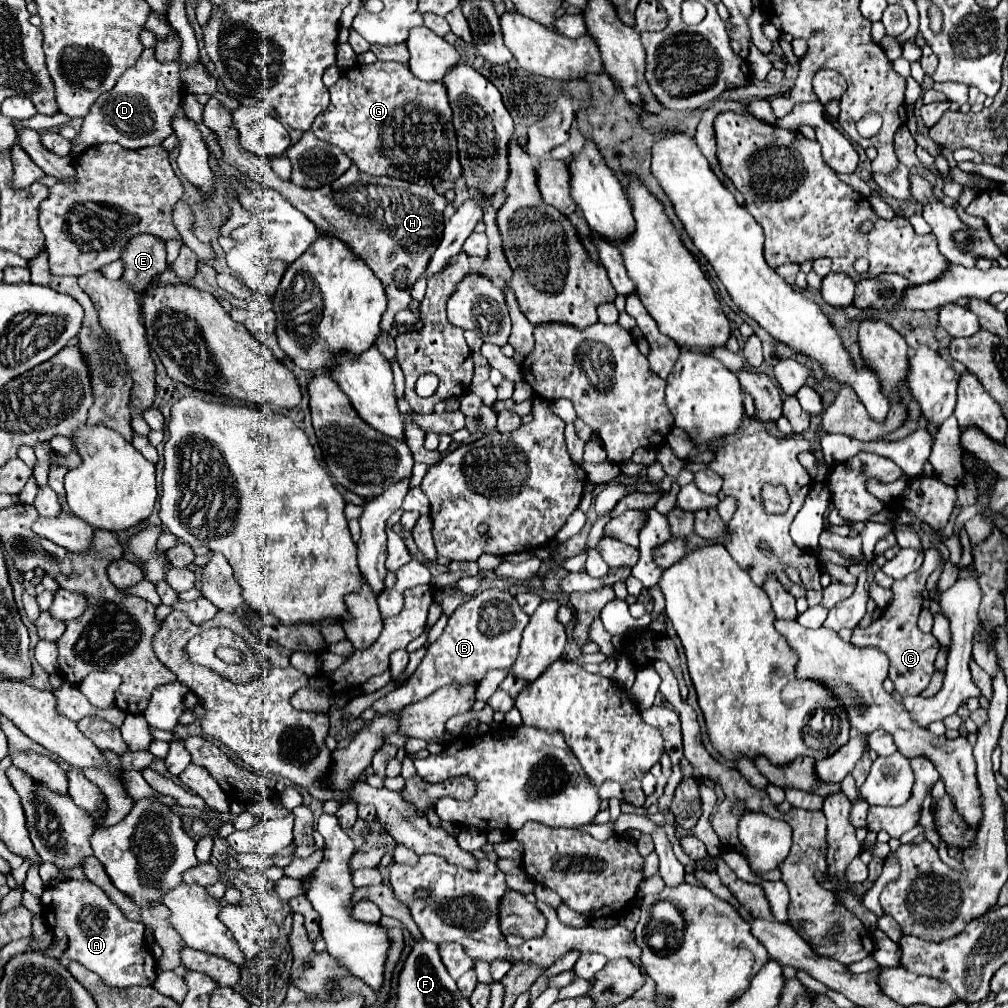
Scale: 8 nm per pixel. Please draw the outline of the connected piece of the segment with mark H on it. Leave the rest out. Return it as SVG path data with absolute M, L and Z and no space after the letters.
M215 98L205 104L203 124L213 130L217 142L223 150L223 160L235 166L241 174L255 180L263 188L277 190L287 198L297 210L301 210L321 234L329 234L345 242L357 258L361 258L373 274L381 280L387 294L387 312L381 320L381 330L391 330L393 316L411 302L411 288L415 280L425 272L433 252L443 236L443 208L447 200L433 190L431 184L419 186L413 182L403 182L391 176L373 178L363 174L355 164L339 182L321 188L301 188L289 180L281 180L265 158L247 154L239 146L239 136L231 122L231 112L225 110Z

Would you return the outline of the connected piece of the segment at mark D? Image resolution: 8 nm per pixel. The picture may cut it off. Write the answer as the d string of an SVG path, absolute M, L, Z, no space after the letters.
M147 48L143 50L135 66L125 70L119 76L117 84L109 92L101 94L101 98L97 98L97 102L85 116L81 134L75 138L73 144L83 142L87 146L97 146L103 142L117 142L127 150L159 146L167 136L173 134L171 118L177 112L183 94L185 92L181 92L179 66L175 62L159 62L153 48Z

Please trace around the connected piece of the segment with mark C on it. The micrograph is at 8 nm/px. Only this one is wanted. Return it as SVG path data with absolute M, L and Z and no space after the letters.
M933 548L927 550L923 566L917 572L911 572L907 578L897 580L892 585L893 602L887 606L887 610L881 614L881 618L871 622L867 628L855 628L853 638L851 638L851 642L859 648L873 646L887 654L889 678L893 680L895 690L901 696L921 694L927 688L927 684L935 672L935 658L939 652L939 642L935 640L933 634L925 634L917 628L917 618L921 612L921 604L923 604L925 582L931 576L931 572L937 568L937 564L939 564L939 554Z

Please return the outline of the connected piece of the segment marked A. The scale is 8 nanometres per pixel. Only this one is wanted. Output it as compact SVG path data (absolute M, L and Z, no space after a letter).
M65 880L49 892L43 892L41 904L45 908L45 918L53 930L53 946L45 952L59 960L61 966L69 966L71 960L83 964L85 968L97 972L101 980L111 988L129 986L151 986L157 978L157 962L153 954L145 948L141 922L133 922L123 916L123 912L107 898L107 894L91 884L79 880Z

